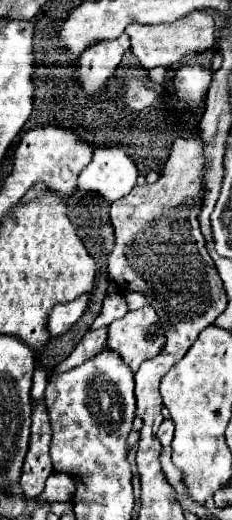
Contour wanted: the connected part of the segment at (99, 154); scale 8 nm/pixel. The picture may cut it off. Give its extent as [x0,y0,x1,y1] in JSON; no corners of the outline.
[79,147,139,203]

